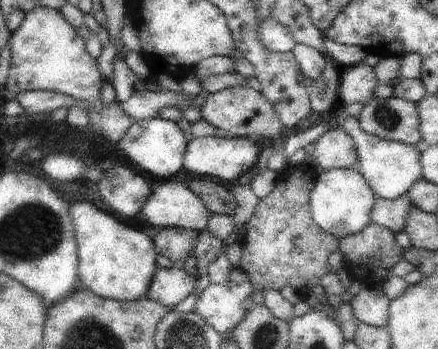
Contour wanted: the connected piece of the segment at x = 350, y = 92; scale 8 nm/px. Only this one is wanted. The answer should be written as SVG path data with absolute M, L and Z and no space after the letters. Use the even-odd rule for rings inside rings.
M364 63L341 68L339 80L338 97L341 105L366 103L374 98L374 89L379 85L374 68Z

